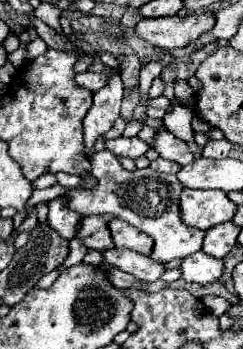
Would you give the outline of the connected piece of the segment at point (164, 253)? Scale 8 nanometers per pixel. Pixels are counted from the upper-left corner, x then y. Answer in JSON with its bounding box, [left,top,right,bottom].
[60,150,204,264]

